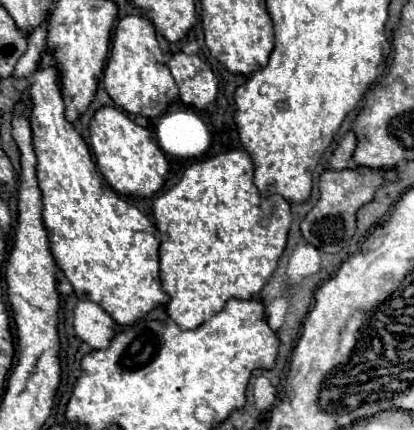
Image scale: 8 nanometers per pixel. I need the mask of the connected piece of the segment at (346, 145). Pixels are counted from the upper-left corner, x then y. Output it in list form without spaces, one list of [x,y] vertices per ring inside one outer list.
[[[348,131],[342,139],[342,143],[338,145],[338,149],[334,151],[334,155],[330,157],[330,169],[334,171],[340,171],[340,169],[346,169],[352,161],[352,153],[356,149],[356,133],[354,131]]]

